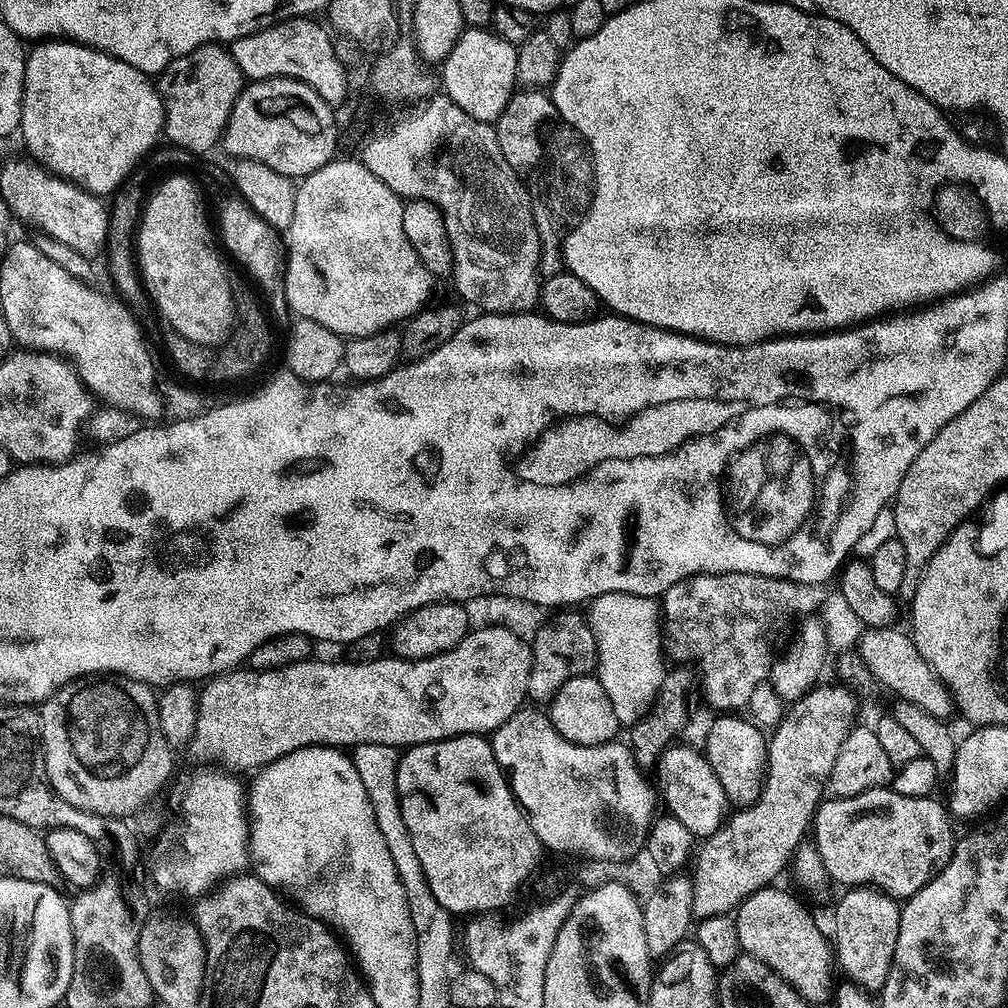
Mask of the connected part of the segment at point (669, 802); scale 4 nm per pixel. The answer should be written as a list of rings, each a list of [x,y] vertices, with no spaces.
[[[673,746],[667,748],[661,754],[658,761],[658,769],[660,768],[660,784],[658,780],[658,790],[662,795],[662,804],[666,807],[667,815],[678,818],[678,822],[682,822],[682,826],[686,826],[686,830],[690,830],[690,834],[694,838],[707,838],[715,834],[724,824],[726,817],[730,812],[730,805],[726,798],[726,790],[722,790],[722,782],[718,782],[718,777],[714,775],[714,770],[710,770],[710,762],[704,756],[703,751],[692,748],[679,748]]]

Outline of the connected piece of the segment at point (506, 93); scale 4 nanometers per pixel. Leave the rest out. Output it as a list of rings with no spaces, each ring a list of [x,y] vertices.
[[[469,28],[461,32],[454,50],[442,61],[442,88],[449,100],[454,101],[470,118],[478,118],[482,122],[492,124],[506,110],[506,102],[510,102],[513,92],[517,91],[516,83],[516,49],[517,45],[506,42],[491,30]]]

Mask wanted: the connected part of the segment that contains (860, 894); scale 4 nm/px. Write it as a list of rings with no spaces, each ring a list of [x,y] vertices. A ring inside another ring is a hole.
[[[852,886],[836,904],[834,960],[851,983],[869,994],[883,993],[886,974],[890,974],[894,946],[900,944],[898,922],[901,905],[876,888]]]

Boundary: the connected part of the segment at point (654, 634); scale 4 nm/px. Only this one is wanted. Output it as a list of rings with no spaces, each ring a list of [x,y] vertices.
[[[611,592],[610,594],[602,594],[601,596],[594,597],[587,605],[587,608],[588,612],[586,611],[586,619],[594,636],[594,642],[596,643],[596,666],[594,675],[597,680],[602,682],[602,690],[606,690],[606,694],[610,698],[610,703],[614,705],[614,715],[617,716],[620,725],[631,726],[637,724],[637,722],[647,714],[649,708],[652,707],[653,702],[655,702],[658,690],[662,686],[662,678],[666,671],[666,663],[664,664],[664,648],[660,645],[660,636],[662,640],[661,605],[651,596],[639,596],[638,594],[626,594],[625,592]]]

